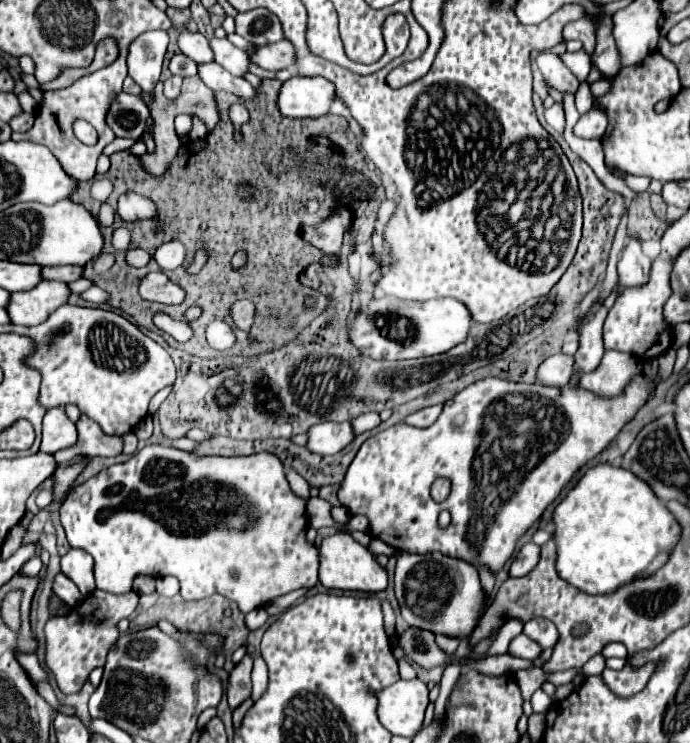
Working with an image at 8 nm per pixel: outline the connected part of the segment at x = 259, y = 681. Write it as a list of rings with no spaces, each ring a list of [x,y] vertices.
[[[255,658],[255,666],[253,666],[253,700],[259,700],[261,694],[265,692],[267,686],[267,664],[263,662],[263,658]]]

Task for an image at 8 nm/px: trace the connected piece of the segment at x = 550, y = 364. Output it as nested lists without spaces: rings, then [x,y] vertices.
[[[567,354],[549,356],[537,368],[537,382],[543,386],[565,386],[573,372],[573,364],[575,364],[573,356],[567,356]]]

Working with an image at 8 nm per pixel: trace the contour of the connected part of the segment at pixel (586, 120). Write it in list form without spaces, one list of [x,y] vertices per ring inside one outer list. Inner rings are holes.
[[[597,102],[591,106],[587,114],[579,118],[579,122],[573,128],[573,132],[579,138],[601,138],[605,130],[607,130],[607,116],[605,116],[605,110]]]

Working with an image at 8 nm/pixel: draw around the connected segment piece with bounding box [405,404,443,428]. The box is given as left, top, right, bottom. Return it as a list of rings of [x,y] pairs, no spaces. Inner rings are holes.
[[[437,404],[437,406],[429,406],[429,408],[423,408],[423,410],[419,410],[419,412],[415,412],[415,414],[411,414],[411,416],[407,416],[405,418],[405,422],[407,424],[415,424],[415,426],[431,426],[437,418],[439,418],[439,414],[441,414],[441,408],[443,408],[443,404]]]

